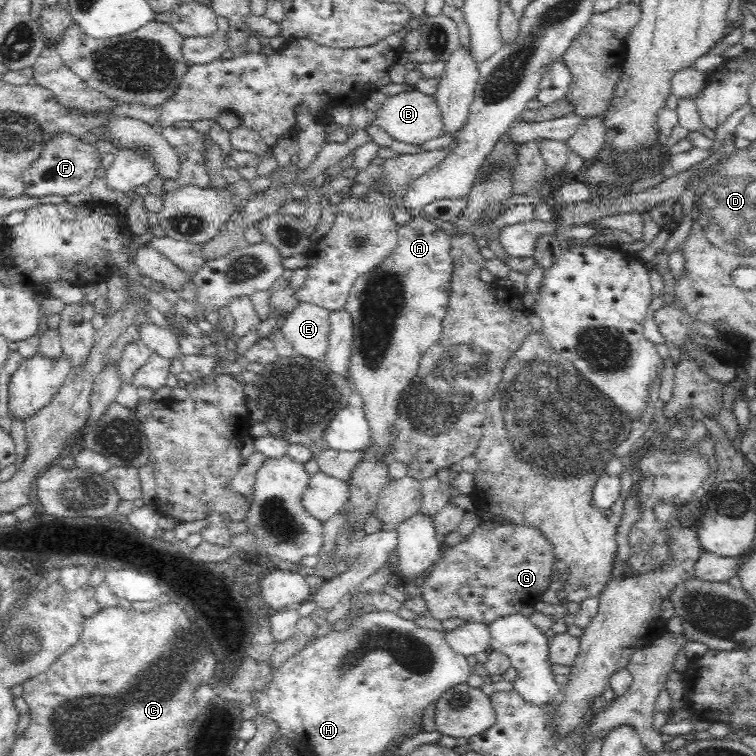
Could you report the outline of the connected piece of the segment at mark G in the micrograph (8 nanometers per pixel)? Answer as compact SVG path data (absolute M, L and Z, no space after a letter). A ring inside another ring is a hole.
M494 523L494 526L478 526L458 546L448 548L442 560L430 570L421 593L427 606L428 617L440 621L446 618L461 618L466 623L479 622L489 625L504 616L520 613L518 602L534 606L534 602L540 601L548 590L554 560L557 559L553 545L534 525L498 526L498 523Z

